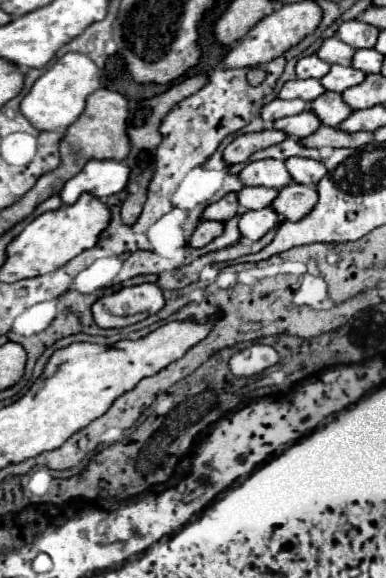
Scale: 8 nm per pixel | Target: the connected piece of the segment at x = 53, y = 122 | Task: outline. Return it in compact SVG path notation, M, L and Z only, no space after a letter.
M66 53L28 91L20 103L24 117L40 131L66 131L86 109L86 99L100 87L100 69L84 53Z

